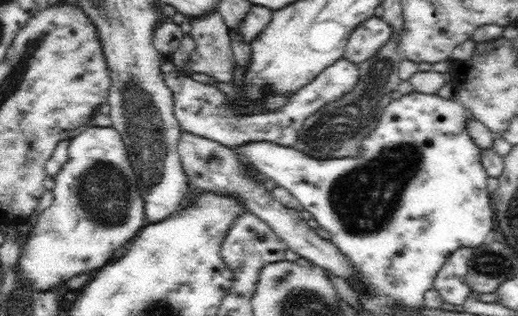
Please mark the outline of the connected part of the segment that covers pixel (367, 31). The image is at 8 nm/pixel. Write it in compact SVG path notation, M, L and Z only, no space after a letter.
M382 17L368 18L351 33L344 50L344 58L359 65L377 54L377 50L381 50L381 46L389 41L391 36L392 28Z

